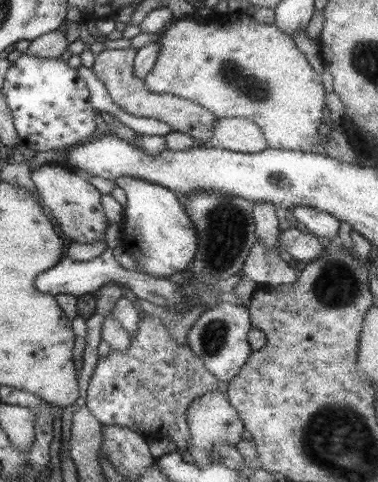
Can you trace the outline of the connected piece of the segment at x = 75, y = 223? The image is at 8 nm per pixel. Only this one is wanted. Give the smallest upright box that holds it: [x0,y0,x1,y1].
[30,163,110,244]

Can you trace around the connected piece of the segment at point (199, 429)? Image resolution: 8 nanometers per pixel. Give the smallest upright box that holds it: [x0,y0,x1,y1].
[185,390,243,450]

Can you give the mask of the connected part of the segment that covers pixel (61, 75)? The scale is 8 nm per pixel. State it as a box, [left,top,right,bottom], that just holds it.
[2,54,95,150]

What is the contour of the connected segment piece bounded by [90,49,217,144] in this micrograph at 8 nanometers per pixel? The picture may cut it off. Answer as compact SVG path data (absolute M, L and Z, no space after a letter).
M135 49L103 50L95 55L93 74L105 85L115 106L119 106L127 115L136 118L149 118L164 123L172 132L179 132L199 144L213 143L212 129L216 126L216 116L209 110L193 101L175 96L174 94L157 94L149 92L143 85L143 79L133 75Z

